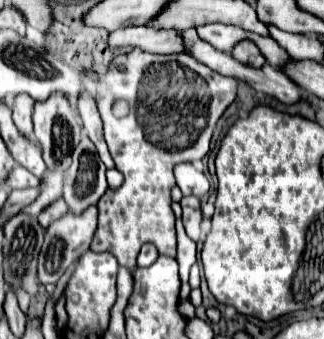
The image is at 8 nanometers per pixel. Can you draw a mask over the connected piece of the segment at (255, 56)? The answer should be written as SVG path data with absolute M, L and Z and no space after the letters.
M248 40L240 42L240 44L232 50L232 56L234 56L238 62L248 64L248 66L252 66L252 68L262 68L262 66L266 64L266 60L264 60L262 52L256 48L256 44L252 44L252 42L248 42Z

